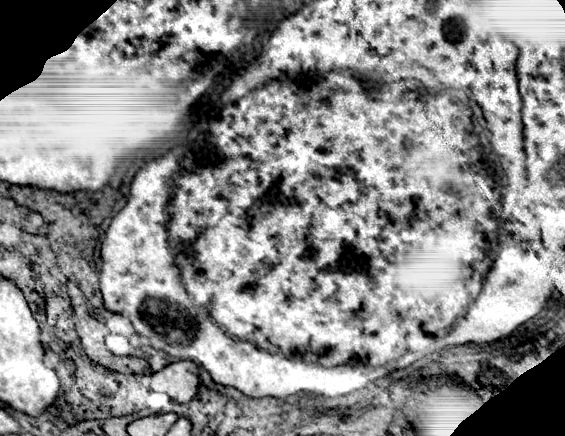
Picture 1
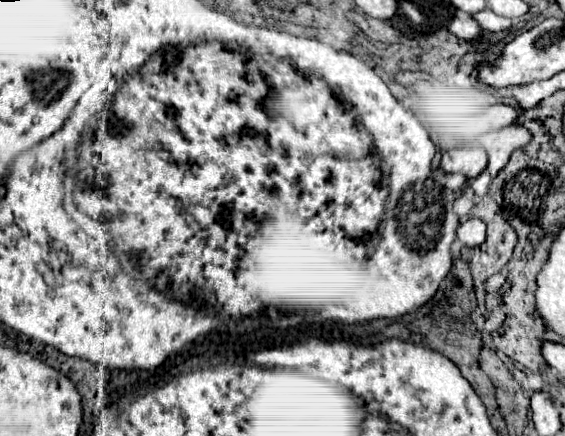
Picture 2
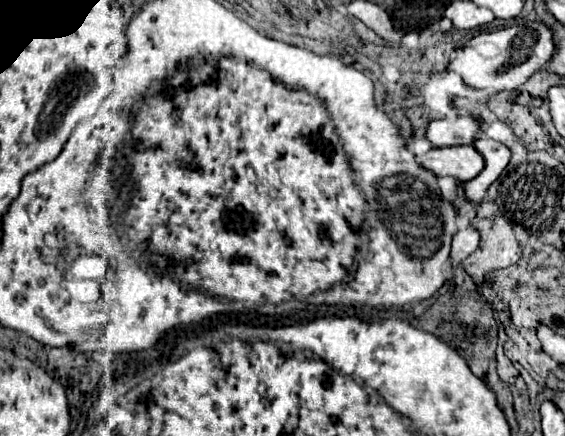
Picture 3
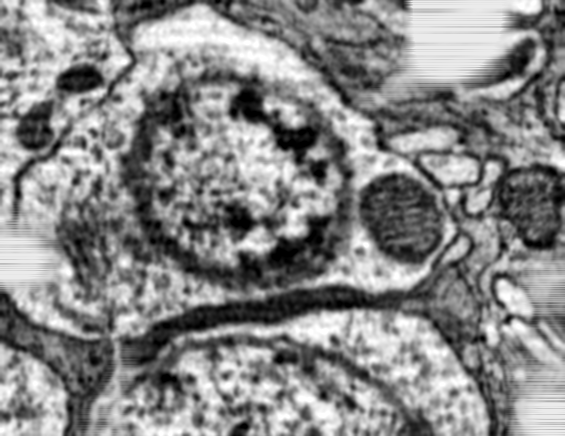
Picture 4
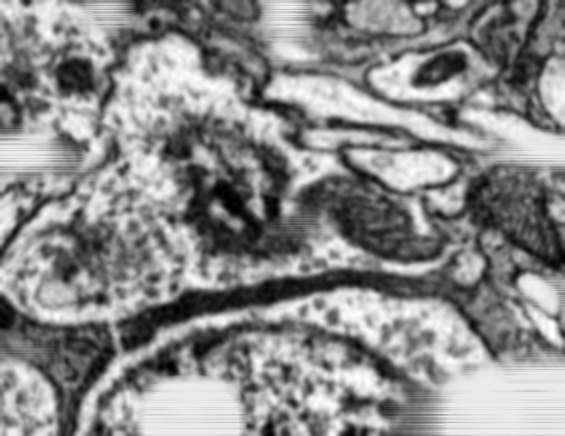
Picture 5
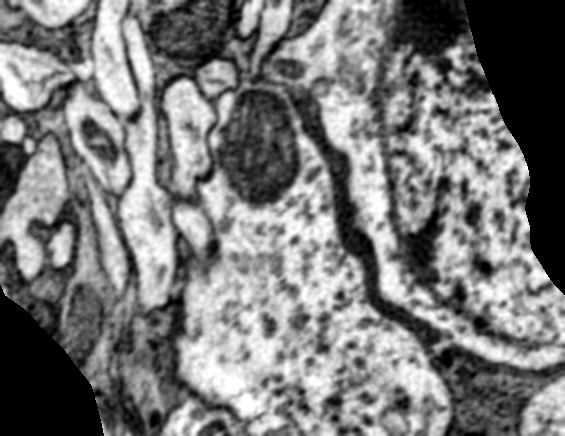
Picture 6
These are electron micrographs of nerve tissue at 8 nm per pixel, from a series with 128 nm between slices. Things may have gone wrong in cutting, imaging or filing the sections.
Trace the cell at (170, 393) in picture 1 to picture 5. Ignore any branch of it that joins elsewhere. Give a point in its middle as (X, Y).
(404, 170)

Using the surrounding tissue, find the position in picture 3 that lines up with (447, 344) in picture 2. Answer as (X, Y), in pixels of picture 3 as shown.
(454, 345)

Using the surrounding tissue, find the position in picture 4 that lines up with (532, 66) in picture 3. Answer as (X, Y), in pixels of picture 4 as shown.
(545, 65)

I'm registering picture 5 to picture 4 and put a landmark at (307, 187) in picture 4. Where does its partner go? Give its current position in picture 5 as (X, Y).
(279, 190)

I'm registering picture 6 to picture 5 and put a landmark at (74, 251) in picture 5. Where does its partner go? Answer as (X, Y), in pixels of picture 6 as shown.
(381, 400)

